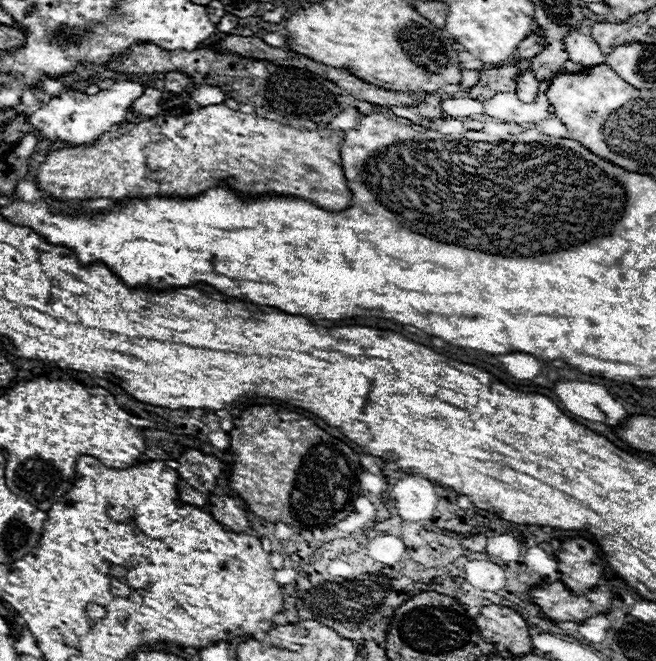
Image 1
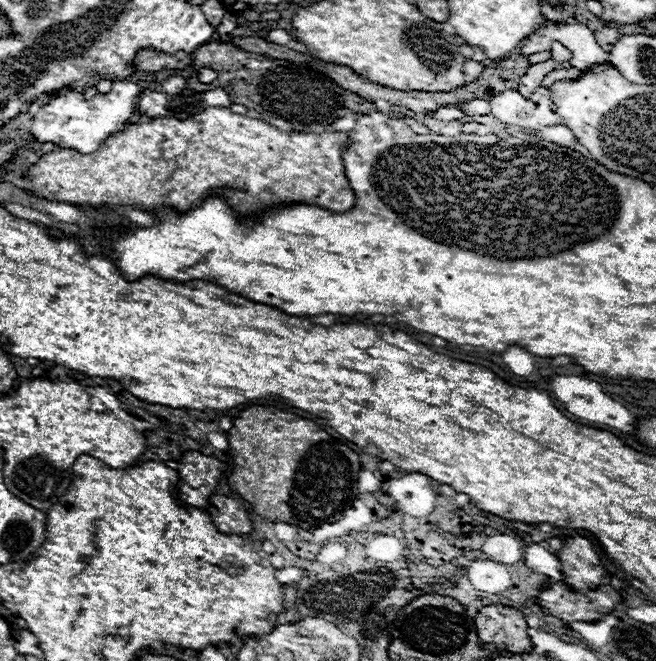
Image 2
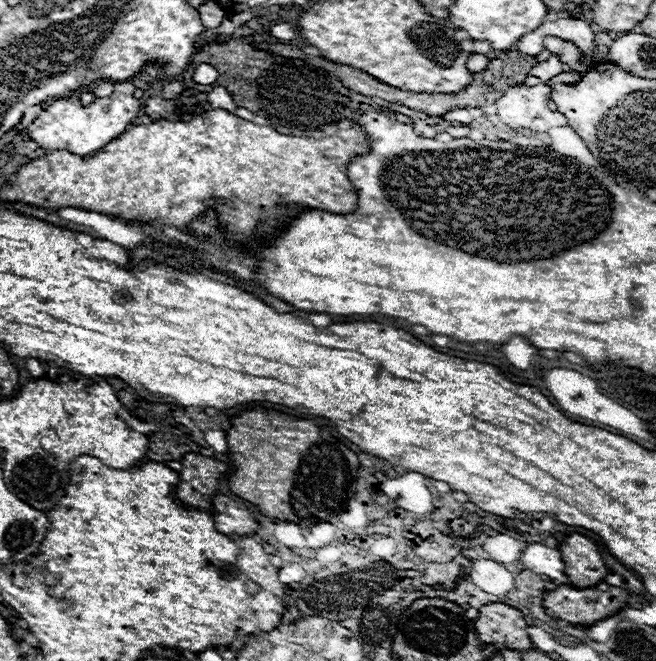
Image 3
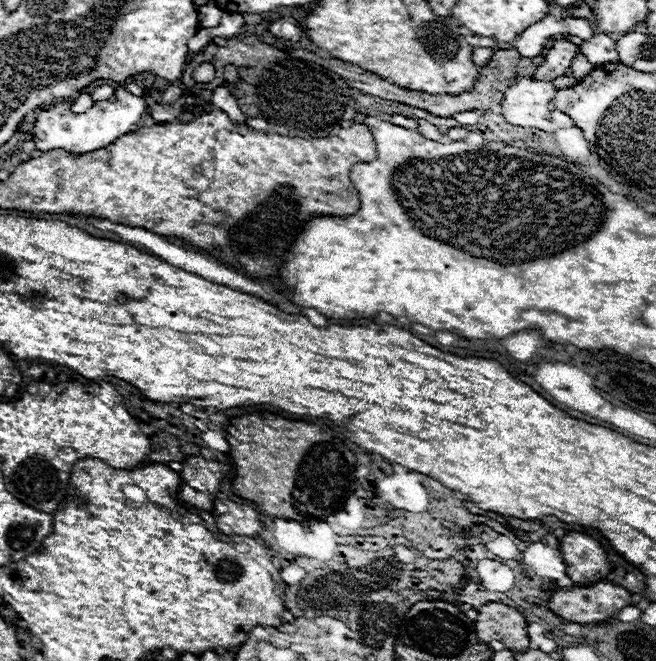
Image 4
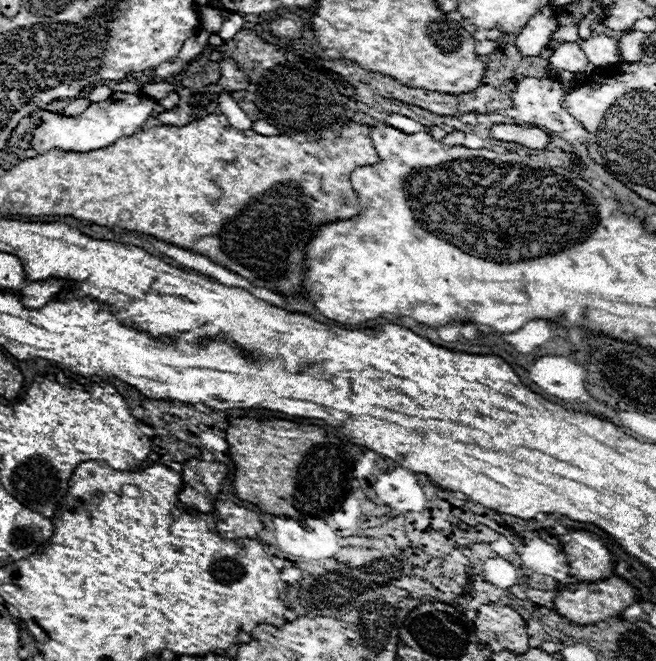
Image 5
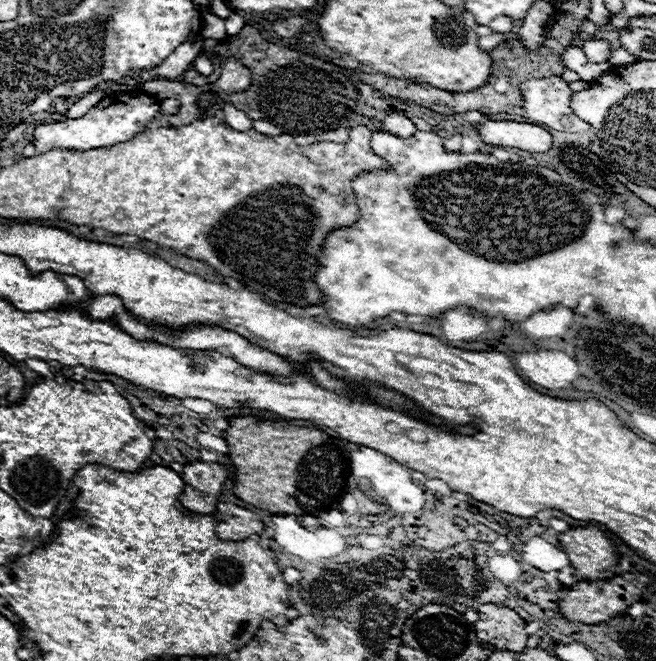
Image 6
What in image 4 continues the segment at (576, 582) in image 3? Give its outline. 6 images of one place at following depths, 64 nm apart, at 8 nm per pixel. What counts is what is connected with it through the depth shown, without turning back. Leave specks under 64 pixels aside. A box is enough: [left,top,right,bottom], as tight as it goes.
[560,532,610,586]

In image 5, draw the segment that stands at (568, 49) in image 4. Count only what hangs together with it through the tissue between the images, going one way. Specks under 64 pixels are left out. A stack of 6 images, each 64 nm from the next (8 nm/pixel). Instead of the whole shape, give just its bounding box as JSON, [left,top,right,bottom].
[548,42,596,78]

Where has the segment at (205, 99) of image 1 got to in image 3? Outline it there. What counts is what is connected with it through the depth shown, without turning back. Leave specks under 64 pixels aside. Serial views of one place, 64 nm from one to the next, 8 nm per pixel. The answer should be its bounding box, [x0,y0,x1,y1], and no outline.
[208,86,236,112]

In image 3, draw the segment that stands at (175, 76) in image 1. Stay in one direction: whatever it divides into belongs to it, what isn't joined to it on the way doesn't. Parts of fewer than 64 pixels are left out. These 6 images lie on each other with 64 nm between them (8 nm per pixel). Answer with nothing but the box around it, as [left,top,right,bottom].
[162,80,184,98]

